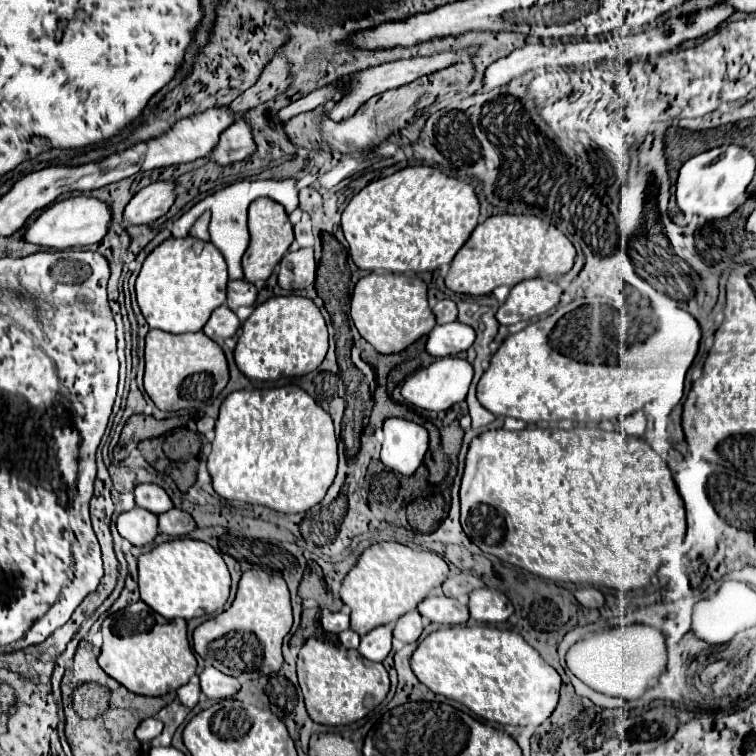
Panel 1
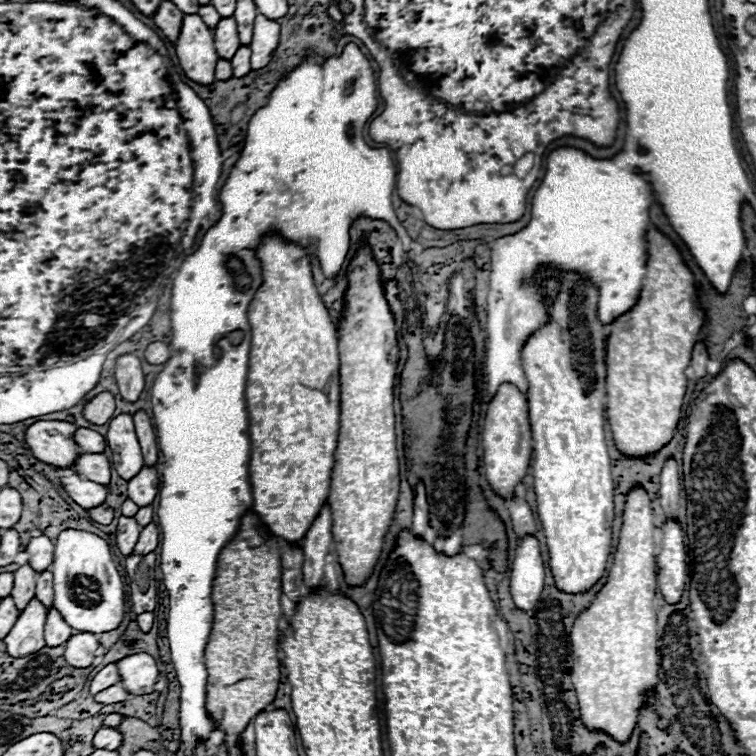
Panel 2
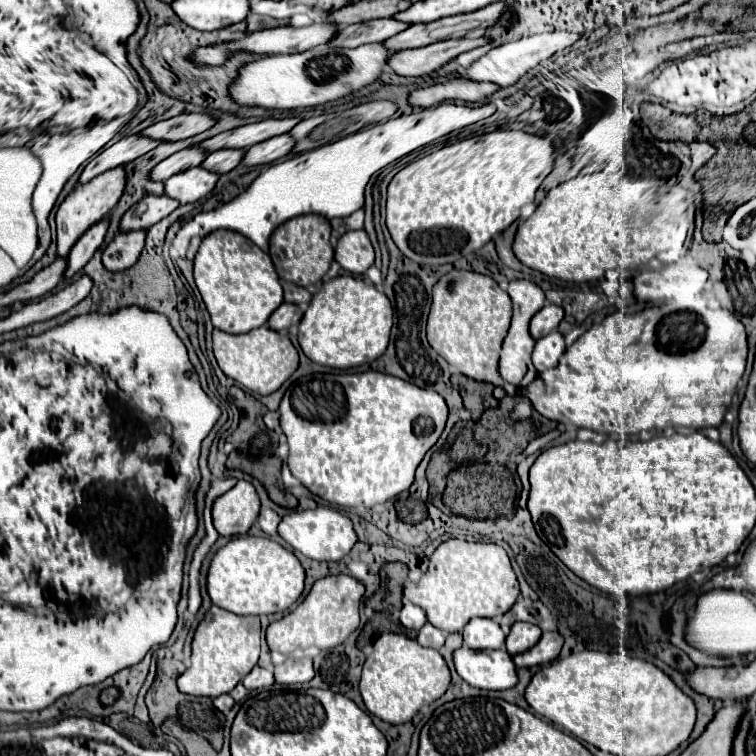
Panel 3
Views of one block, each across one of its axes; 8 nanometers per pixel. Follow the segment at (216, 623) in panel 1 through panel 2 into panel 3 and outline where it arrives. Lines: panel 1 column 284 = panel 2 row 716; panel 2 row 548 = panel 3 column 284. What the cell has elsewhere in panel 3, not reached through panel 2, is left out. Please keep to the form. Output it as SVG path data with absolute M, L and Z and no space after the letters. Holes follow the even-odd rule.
M338 574L316 580L312 590L296 610L286 614L282 620L272 622L266 628L266 642L270 650L290 654L294 650L304 650L308 646L318 646L324 650L342 644L360 624L358 606L362 594L364 594L364 584L352 576Z

